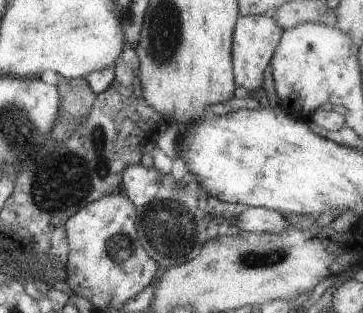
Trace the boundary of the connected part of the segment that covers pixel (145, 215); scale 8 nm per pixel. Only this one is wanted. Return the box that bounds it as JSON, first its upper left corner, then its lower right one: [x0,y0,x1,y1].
[123,164,249,271]

